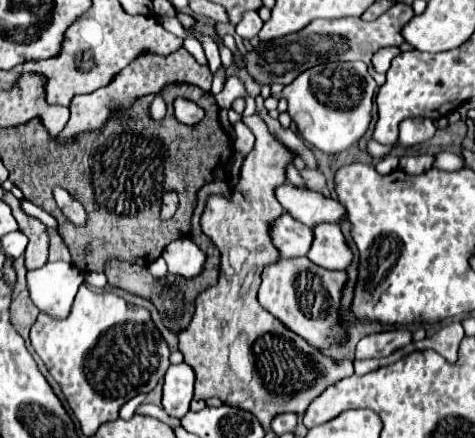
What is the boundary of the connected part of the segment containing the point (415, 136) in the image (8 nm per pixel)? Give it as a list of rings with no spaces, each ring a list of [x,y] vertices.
[[[404,119],[400,123],[400,135],[398,135],[398,143],[404,147],[410,145],[418,145],[428,141],[434,135],[436,127],[432,123],[432,119]]]

